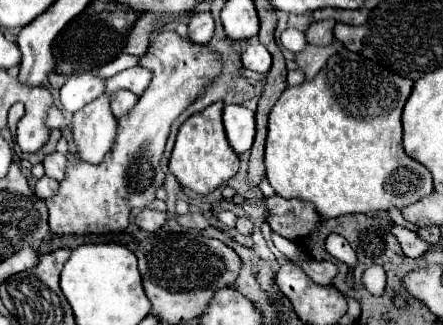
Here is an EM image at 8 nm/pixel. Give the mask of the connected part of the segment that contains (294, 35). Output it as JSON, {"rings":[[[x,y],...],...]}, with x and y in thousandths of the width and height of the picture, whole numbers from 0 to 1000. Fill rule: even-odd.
{"rings":[[[648,83],[648,89],[634,102],[634,132],[639,132],[643,151],[652,151],[652,157],[661,157],[661,163],[675,163],[675,157],[684,157],[684,145],[693,138],[693,114],[688,114],[684,95]]]}

